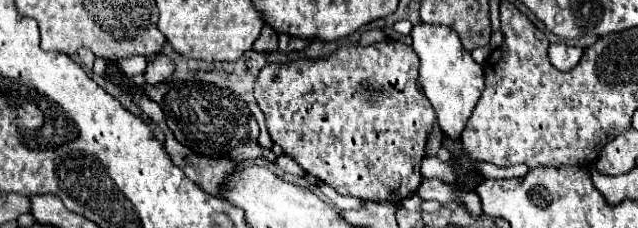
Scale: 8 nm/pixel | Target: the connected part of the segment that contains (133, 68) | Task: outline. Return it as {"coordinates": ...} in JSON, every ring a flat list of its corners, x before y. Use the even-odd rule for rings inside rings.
{"coordinates":[[135,56,131,60,121,60,121,68,123,72,127,72,127,76,137,76,137,74,145,74,149,60,143,56]]}

